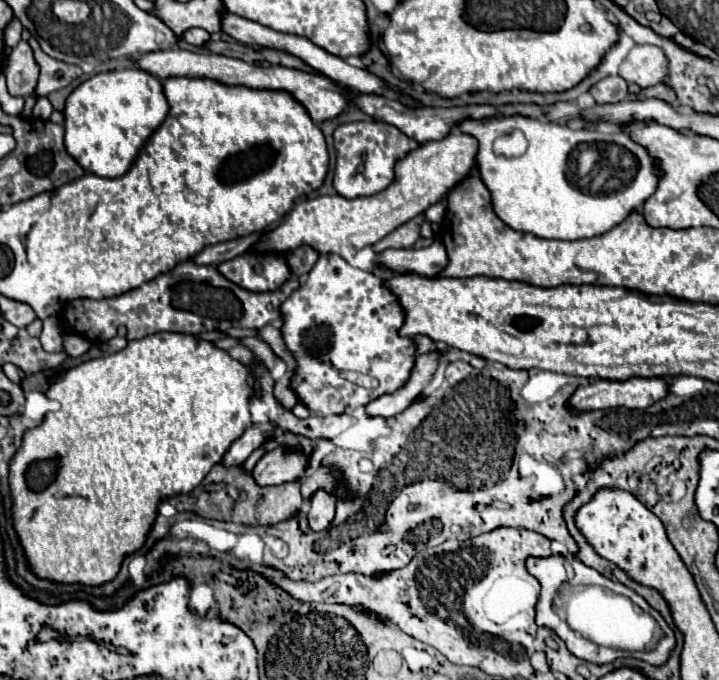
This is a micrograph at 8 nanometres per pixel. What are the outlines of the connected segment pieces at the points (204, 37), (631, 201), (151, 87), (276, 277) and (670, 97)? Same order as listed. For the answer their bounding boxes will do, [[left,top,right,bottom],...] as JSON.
[[184,28,210,46],[458,116,662,240],[64,68,168,178],[218,252,290,292],[638,84,676,102]]

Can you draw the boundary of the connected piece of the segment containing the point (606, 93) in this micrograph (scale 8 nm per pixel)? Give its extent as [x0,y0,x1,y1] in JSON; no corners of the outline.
[590,76,628,104]

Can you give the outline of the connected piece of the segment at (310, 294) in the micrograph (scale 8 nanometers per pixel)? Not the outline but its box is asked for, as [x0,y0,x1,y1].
[282,254,416,416]

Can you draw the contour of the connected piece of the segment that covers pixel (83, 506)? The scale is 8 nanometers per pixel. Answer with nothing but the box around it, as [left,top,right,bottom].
[10,332,252,586]

